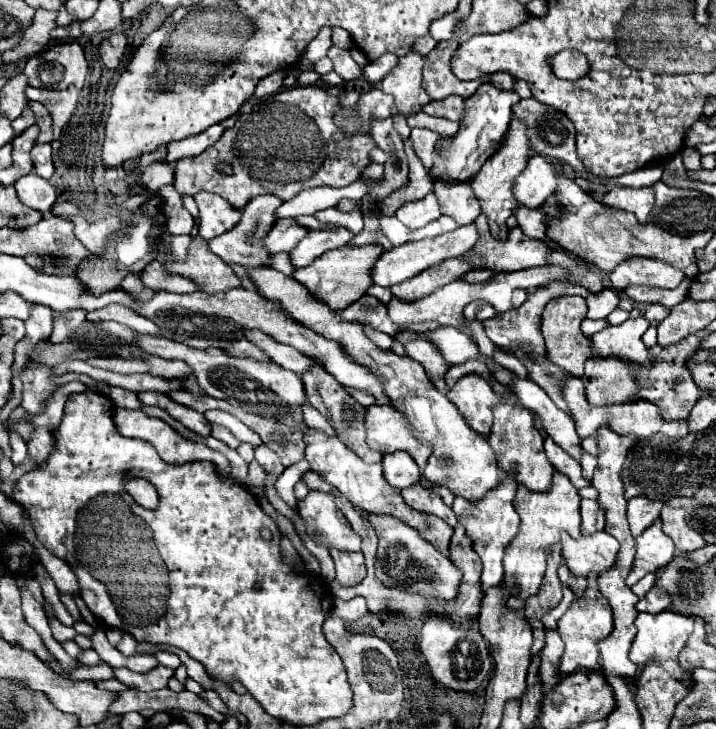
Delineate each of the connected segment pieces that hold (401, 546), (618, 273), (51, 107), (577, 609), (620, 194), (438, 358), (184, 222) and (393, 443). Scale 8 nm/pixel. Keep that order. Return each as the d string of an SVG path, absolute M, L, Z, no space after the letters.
M368 514L370 524L378 536L378 556L376 556L376 576L388 588L398 588L404 592L414 592L422 596L440 596L442 600L452 600L458 594L458 584L462 582L462 572L440 554L430 542L422 540L418 532L392 516Z
M632 257L622 262L612 274L612 288L622 292L630 284L642 284L650 288L676 288L684 280L684 274L670 264L646 257Z
M74 86L66 88L66 90L42 90L42 88L26 88L26 98L28 100L36 100L40 104L44 104L52 116L52 124L54 124L54 138L60 136L60 130L64 128L64 124L68 122L70 114L76 108L78 102L78 90Z
M588 576L588 586L586 586L584 594L576 596L572 600L570 608L566 610L566 614L558 620L558 634L566 644L560 672L570 674L580 666L584 666L588 670L598 668L598 640L602 640L602 636L610 636L610 632L614 630L612 626L614 626L614 620L612 620L610 604L606 604L606 598L598 592L596 576Z
M610 188L602 198L604 204L616 206L632 212L640 222L646 220L650 210L654 208L654 192L652 188Z
M414 338L408 340L406 346L406 356L410 356L412 360L418 360L426 374L430 376L430 382L442 392L446 394L446 382L444 382L444 374L450 368L450 362L440 354L440 350L428 340L428 338Z
M164 186L160 190L160 196L164 200L162 214L164 214L164 220L166 220L166 230L170 234L190 234L190 230L194 226L194 218L182 206L180 194L172 186Z
M388 404L366 408L366 434L366 442L372 450L378 450L382 454L404 450L414 458L420 468L426 466L426 460L432 454L428 446L416 440L414 432L400 416L400 412Z

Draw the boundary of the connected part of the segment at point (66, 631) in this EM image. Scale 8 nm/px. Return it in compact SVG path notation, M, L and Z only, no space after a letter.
M54 616L48 618L48 624L50 624L52 634L54 634L54 638L56 638L58 642L66 642L66 640L72 640L72 638L76 636L76 630L74 630L74 628L68 628L68 626L60 624L60 620L56 620Z

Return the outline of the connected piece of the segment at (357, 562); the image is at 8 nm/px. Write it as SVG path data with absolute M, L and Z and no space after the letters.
M336 548L330 550L336 564L336 580L346 586L346 580L358 580L358 584L366 576L364 554L362 552L340 552Z

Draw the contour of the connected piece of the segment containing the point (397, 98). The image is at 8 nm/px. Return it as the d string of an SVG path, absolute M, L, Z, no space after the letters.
M408 52L400 58L398 66L382 80L382 90L394 96L394 108L404 114L416 114L430 102L430 96L422 88L424 56Z

